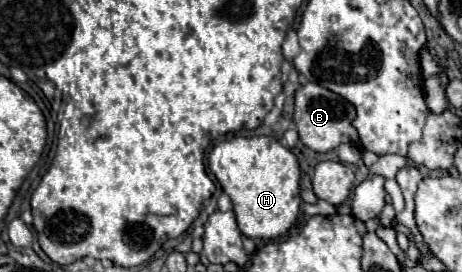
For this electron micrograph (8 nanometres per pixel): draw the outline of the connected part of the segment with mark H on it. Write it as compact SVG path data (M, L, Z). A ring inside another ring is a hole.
M236 135L218 143L208 165L230 195L242 235L270 241L284 235L296 221L300 209L300 165L296 155L276 137L242 137Z

